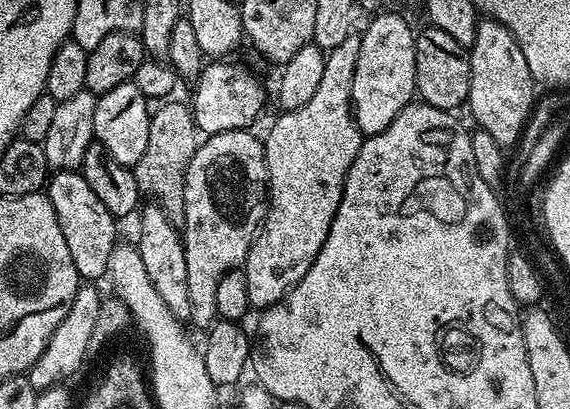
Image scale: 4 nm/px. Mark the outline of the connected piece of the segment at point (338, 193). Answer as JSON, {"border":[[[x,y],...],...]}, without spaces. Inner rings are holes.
{"border":[[[354,33],[328,51],[323,65],[323,78],[314,95],[307,100],[307,105],[299,105],[299,109],[294,111],[281,111],[278,119],[270,125],[269,132],[263,135],[265,164],[269,174],[267,210],[263,226],[243,264],[250,308],[264,309],[279,302],[305,276],[307,269],[311,269],[315,257],[319,257],[319,249],[323,249],[323,241],[327,241],[331,221],[343,197],[345,178],[363,142],[362,133],[353,119],[351,101],[351,81],[355,81],[360,44],[360,34]]]}

